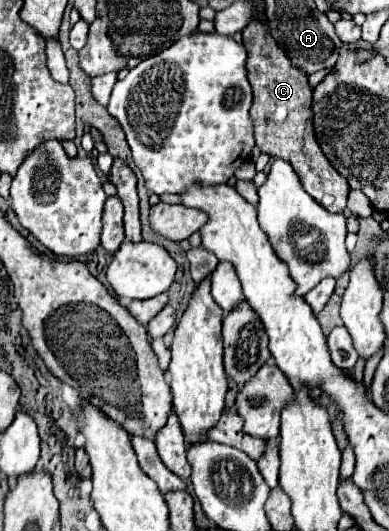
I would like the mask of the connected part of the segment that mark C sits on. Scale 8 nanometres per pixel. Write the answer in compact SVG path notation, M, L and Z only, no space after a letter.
M252 18L252 22L244 28L244 48L248 52L248 80L254 92L254 104L250 108L250 118L254 124L254 138L256 146L266 152L268 156L276 156L282 160L288 160L296 174L300 176L300 182L304 190L320 202L328 212L342 212L346 208L346 198L350 192L350 186L346 178L342 178L326 160L322 154L312 128L312 88L308 86L308 80L300 70L294 70L290 66L290 60L282 50L278 50L274 38L268 32L268 22L258 22Z

